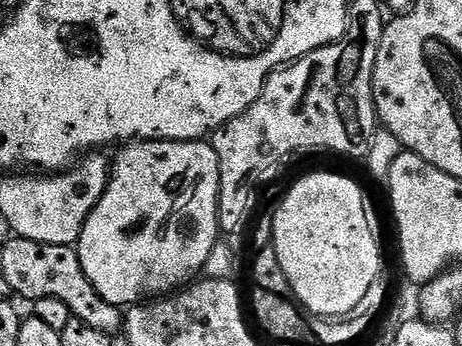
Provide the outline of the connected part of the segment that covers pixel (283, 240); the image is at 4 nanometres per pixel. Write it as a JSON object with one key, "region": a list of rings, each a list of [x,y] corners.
{"region":[[[309,173],[289,189],[289,194],[273,213],[273,240],[271,246],[278,253],[283,274],[289,280],[292,296],[322,315],[344,315],[345,309],[365,301],[371,283],[383,271],[381,245],[373,234],[369,213],[365,210],[365,193],[357,181],[341,173]]]}

